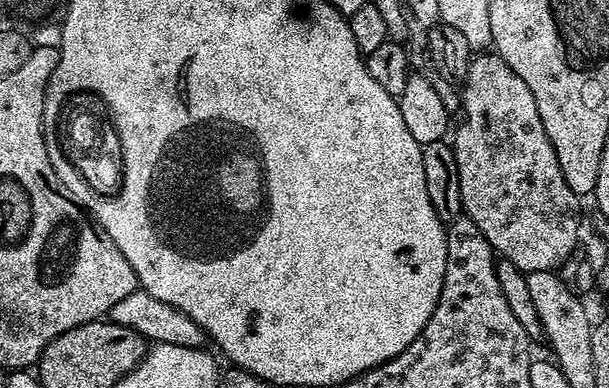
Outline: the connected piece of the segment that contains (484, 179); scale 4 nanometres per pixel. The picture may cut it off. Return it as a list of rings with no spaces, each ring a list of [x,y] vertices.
[[[495,52],[473,57],[462,84],[464,118],[452,136],[459,172],[463,213],[474,220],[497,255],[510,260],[524,273],[556,270],[572,254],[580,232],[580,196],[562,177],[557,153],[550,144],[530,88]]]

